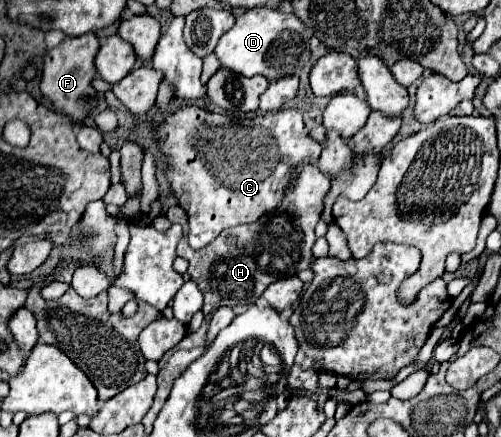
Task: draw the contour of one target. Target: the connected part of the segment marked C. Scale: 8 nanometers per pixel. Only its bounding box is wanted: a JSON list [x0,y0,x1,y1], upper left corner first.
[155,107,323,249]

